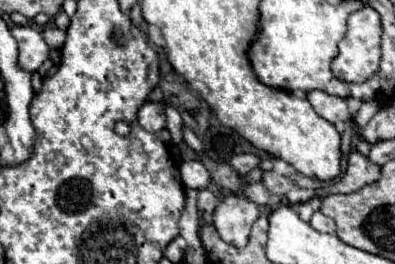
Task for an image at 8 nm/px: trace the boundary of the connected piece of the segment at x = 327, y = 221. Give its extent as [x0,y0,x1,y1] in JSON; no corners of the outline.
[309,210,335,234]

